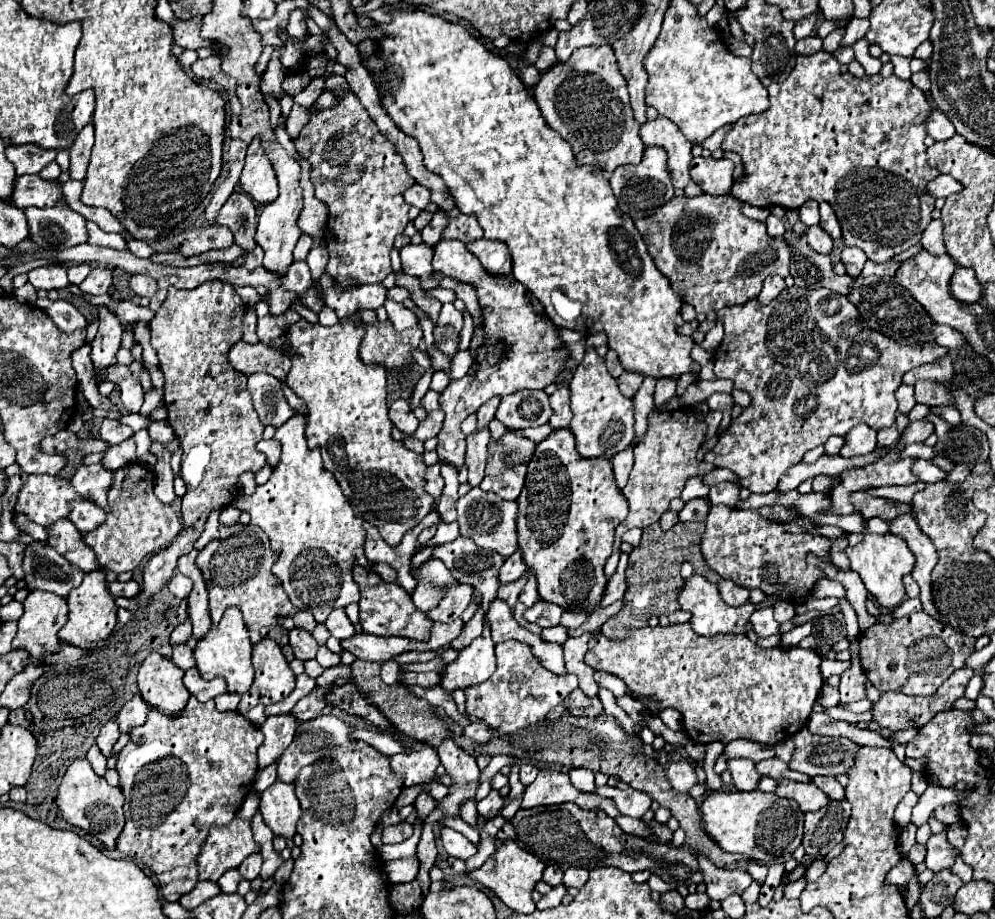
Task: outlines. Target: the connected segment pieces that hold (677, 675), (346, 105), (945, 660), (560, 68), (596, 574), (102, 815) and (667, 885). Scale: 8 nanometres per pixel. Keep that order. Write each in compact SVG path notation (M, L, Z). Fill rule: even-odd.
M685 622L685 624L669 624L667 628L663 626L645 626L645 628L639 628L639 632L633 632L627 640L621 640L621 642L613 642L613 640L607 640L605 636L599 636L599 638L591 638L589 640L589 650L587 650L587 656L585 656L585 662L595 668L595 670L603 670L603 672L609 672L613 676L619 676L627 688L635 694L635 696L655 696L661 704L661 710L665 708L677 708L681 714L683 714L683 728L685 732L689 734L689 738L693 742L699 742L699 744L709 744L709 742L715 742L715 740L721 740L723 744L731 742L731 740L737 740L737 738L745 738L745 740L753 740L753 742L763 742L767 746L775 746L777 742L783 742L787 738L791 738L797 730L801 730L805 724L807 724L807 718L811 714L811 708L813 708L813 702L817 700L817 694L823 686L823 678L821 678L821 672L819 672L819 664L821 664L821 656L813 650L803 650L803 648L759 648L757 644L753 644L745 634L715 634L715 636L699 636L693 632L691 624Z
M337 92L337 96L341 98L339 106L311 114L295 148L311 164L315 196L329 206L327 272L333 278L341 278L341 282L353 278L361 284L379 284L391 272L389 250L393 238L409 222L409 204L405 204L403 194L417 182L407 174L403 158L377 130L353 92Z
M921 610L889 624L873 624L859 636L859 656L863 672L881 692L893 690L911 696L927 696L933 694L955 670L965 666L967 656L975 650L973 644L975 638L941 624Z
M585 46L575 50L567 62L555 62L551 68L541 72L539 82L533 86L533 98L549 126L559 132L575 152L579 164L599 166L605 172L613 172L621 164L639 164L643 158L645 144L639 136L639 122L633 116L625 78L617 70L617 58L611 46Z
M559 428L535 446L527 466L525 486L517 498L517 538L525 564L535 572L539 596L545 602L565 606L565 610L589 610L603 596L607 578L603 566L611 556L613 532L627 518L627 502L615 484L611 462L605 456L583 458L575 450L575 438L569 428Z
M77 758L63 774L61 786L57 790L57 808L63 814L63 818L73 824L79 826L81 830L89 832L91 836L95 836L99 842L103 842L109 850L115 848L115 840L117 834L121 834L123 826L125 826L125 816L123 816L123 794L119 775L116 769L107 769L103 776L95 774L95 770L89 766L89 762L85 758Z
M655 874L649 878L647 884L649 885L651 891L657 891L659 893L675 889L672 882L665 882L663 879L659 878L659 876L655 876Z

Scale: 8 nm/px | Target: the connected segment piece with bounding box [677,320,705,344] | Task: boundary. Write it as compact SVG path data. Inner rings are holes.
M693 320L693 322L685 322L681 328L677 328L677 332L681 332L681 334L685 334L685 336L691 336L697 344L701 344L703 342L703 332L699 332L699 322L697 320Z

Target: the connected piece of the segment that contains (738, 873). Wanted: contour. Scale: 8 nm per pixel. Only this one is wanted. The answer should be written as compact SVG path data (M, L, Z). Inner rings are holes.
M699 852L695 854L695 858L699 862L699 870L705 878L707 894L709 894L711 900L723 902L731 894L741 894L753 882L753 878L743 870L717 868L713 862L709 862L709 858L705 858Z

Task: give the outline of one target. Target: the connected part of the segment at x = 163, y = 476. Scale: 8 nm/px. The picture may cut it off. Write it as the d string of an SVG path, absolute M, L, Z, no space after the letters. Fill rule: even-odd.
M151 444L151 452L157 456L155 464L155 496L163 504L173 504L175 492L173 492L173 472L169 466L169 450L163 450L159 444Z

